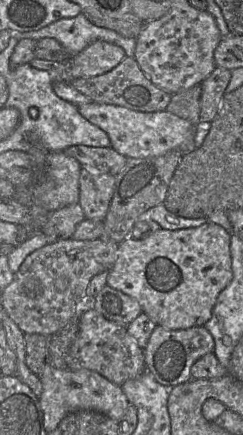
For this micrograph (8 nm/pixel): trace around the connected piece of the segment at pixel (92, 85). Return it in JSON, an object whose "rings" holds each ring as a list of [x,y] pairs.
{"rings":[[[126,56],[110,71],[89,77],[76,78],[70,82],[71,86],[88,96],[92,101],[122,106],[139,112],[157,112],[166,110],[172,94],[157,87],[141,70],[134,57]]]}

